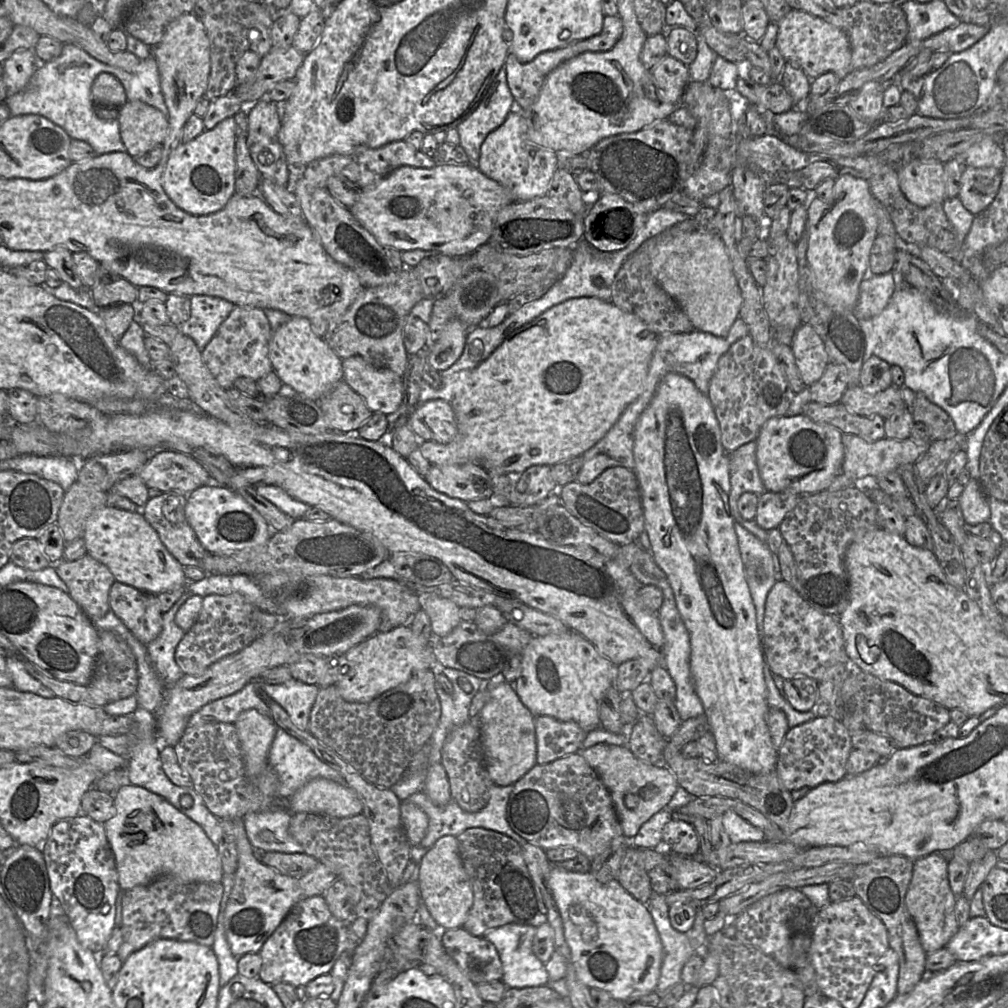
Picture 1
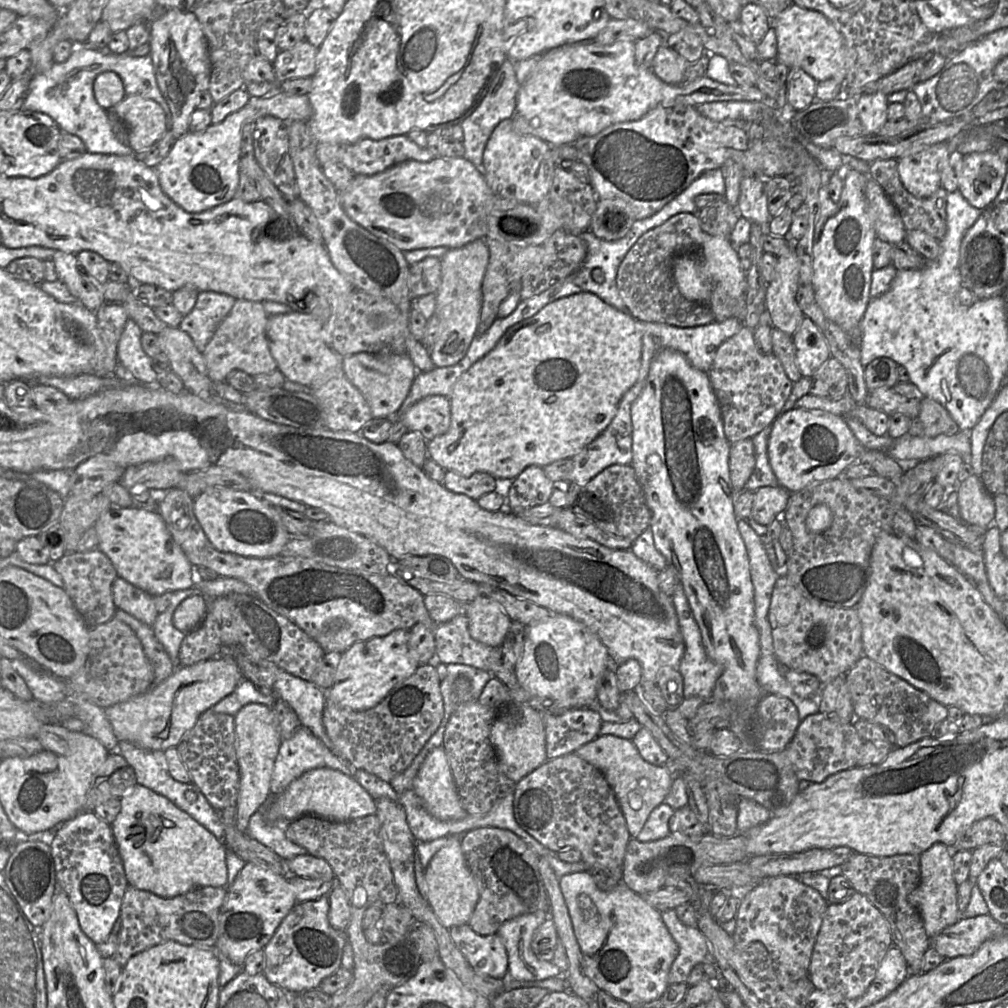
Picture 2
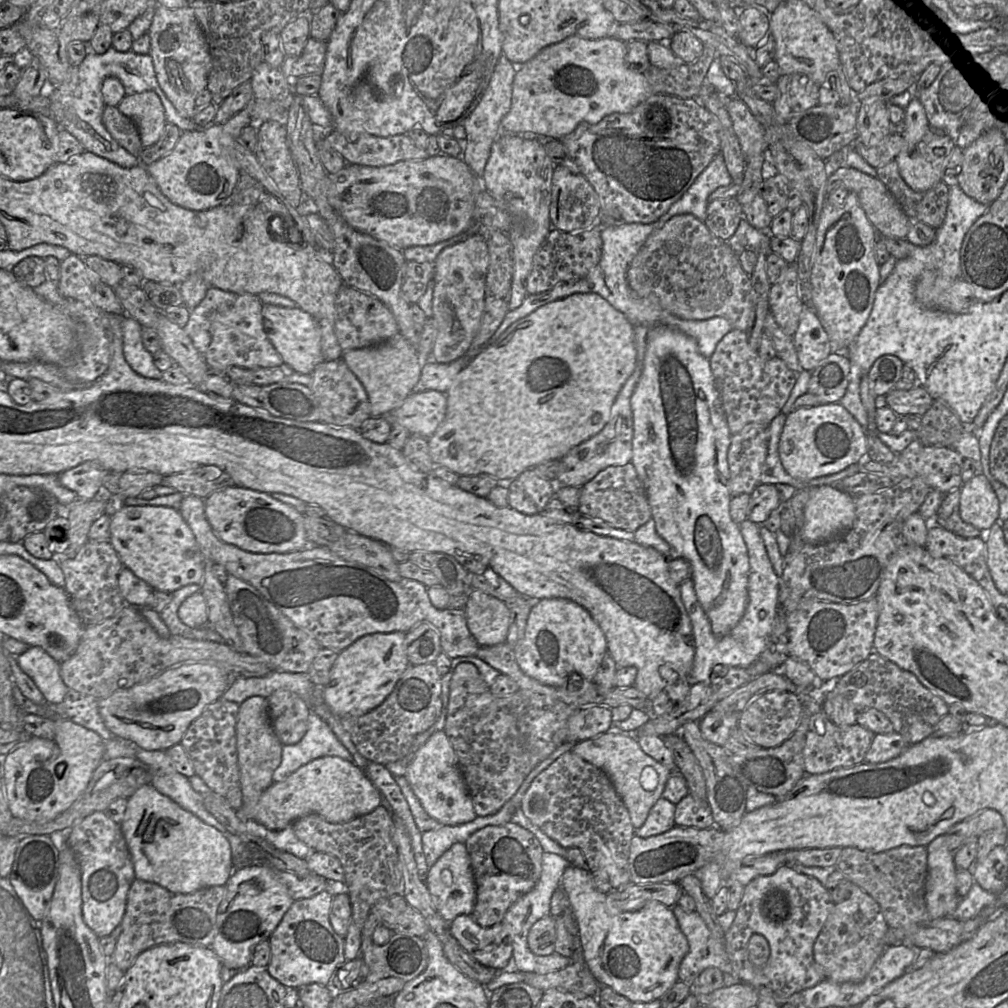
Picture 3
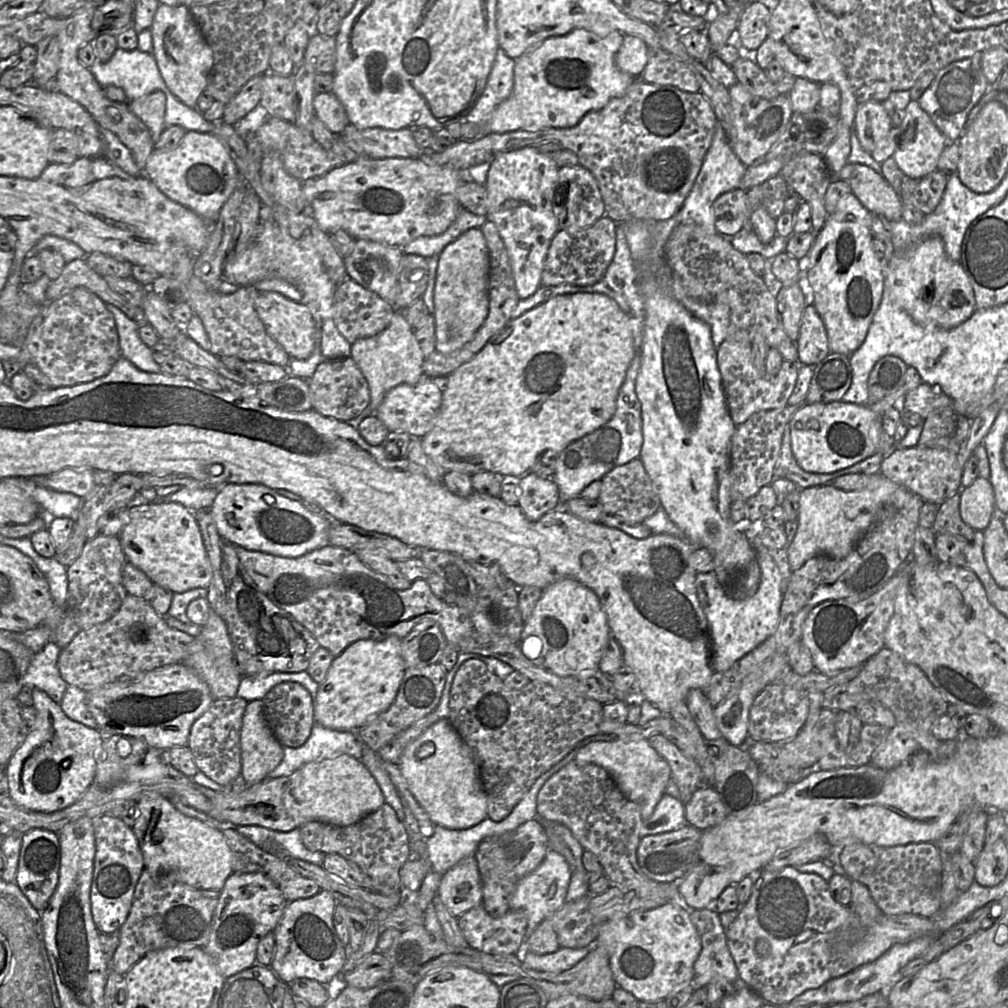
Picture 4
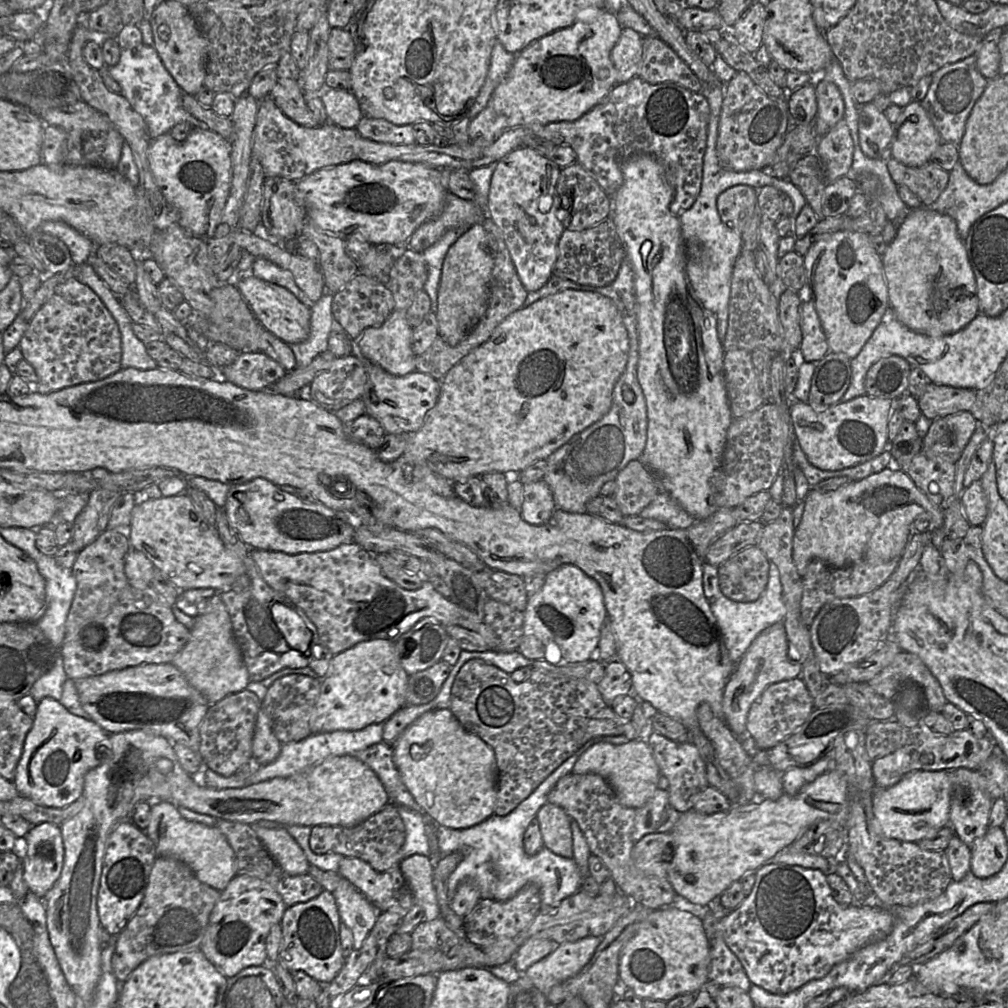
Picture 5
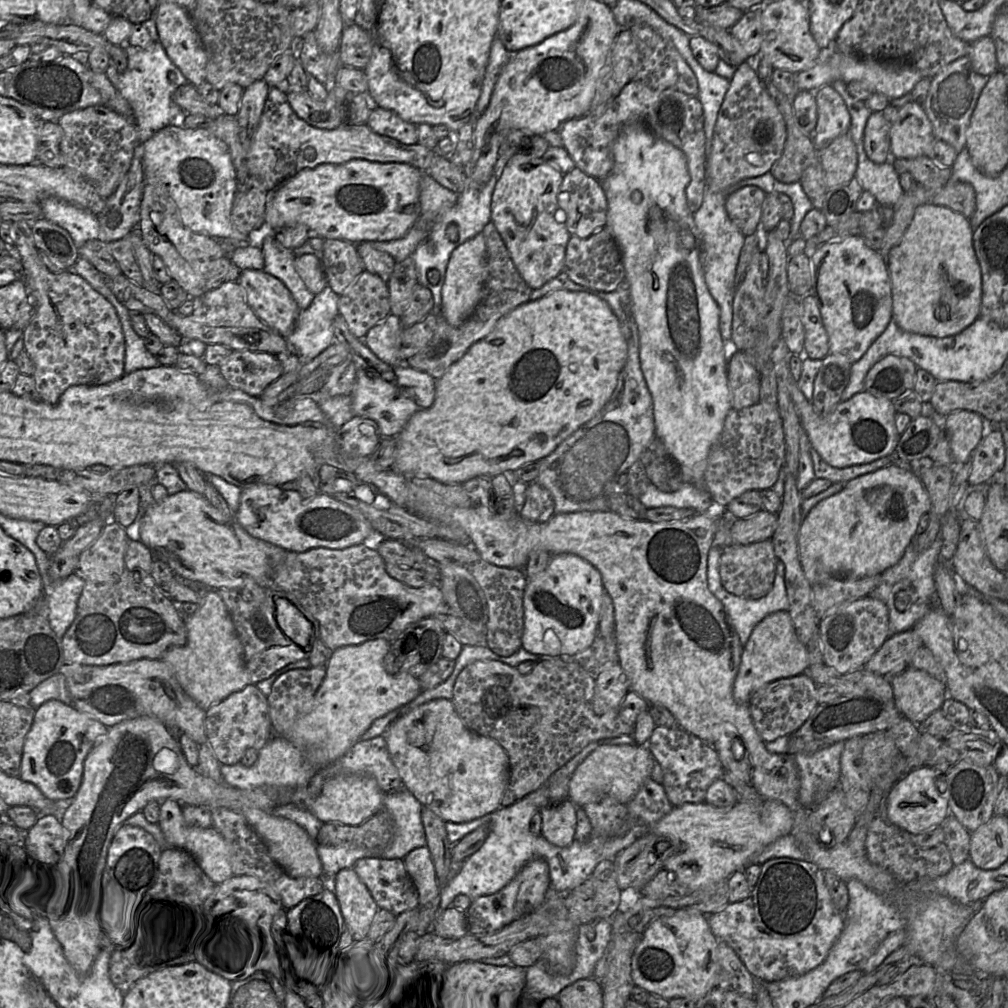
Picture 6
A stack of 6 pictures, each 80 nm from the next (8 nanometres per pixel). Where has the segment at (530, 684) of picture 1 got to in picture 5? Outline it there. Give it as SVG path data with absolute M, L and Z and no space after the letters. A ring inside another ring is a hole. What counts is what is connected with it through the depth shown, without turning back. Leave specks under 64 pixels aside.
M563 564L549 572L539 592L527 599L524 611L522 644L518 649L531 659L544 658L546 646L555 643L561 652L561 660L578 663L589 660L597 652L601 627L607 612L604 606L603 593L599 583L572 564Z

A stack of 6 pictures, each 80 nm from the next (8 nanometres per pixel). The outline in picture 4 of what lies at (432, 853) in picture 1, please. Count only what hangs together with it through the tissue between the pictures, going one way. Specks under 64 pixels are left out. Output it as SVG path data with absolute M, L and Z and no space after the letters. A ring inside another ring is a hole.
M474 857L459 860L440 878L437 895L456 918L482 903L482 886Z

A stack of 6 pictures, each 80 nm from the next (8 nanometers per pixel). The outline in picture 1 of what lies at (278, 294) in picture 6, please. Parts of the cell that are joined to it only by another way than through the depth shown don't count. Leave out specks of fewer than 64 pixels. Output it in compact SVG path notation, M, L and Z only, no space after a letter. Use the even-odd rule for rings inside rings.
M291 317L273 331L269 342L269 358L273 372L284 385L314 401L318 401L344 379L343 360L335 354L324 338L313 332L310 321L304 317Z

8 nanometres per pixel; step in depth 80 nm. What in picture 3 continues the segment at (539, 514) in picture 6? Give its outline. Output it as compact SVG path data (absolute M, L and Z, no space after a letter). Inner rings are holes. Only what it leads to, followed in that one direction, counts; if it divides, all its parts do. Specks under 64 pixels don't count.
M534 468L525 470L508 487L508 507L527 515L541 513L555 497L556 482L542 477Z

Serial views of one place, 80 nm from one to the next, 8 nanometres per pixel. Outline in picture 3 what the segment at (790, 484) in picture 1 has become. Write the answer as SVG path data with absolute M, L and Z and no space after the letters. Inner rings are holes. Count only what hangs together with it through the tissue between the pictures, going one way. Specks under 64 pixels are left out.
M839 402L804 407L787 416L778 453L782 466L790 476L807 481L838 473L863 461L867 453L867 435Z

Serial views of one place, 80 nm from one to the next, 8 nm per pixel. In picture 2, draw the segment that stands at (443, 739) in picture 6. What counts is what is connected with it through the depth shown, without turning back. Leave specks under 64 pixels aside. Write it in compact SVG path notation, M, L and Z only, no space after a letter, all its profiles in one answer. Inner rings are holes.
M442 746L428 754L413 779L412 790L422 800L427 811L439 820L459 820L468 815L462 807L453 775Z

